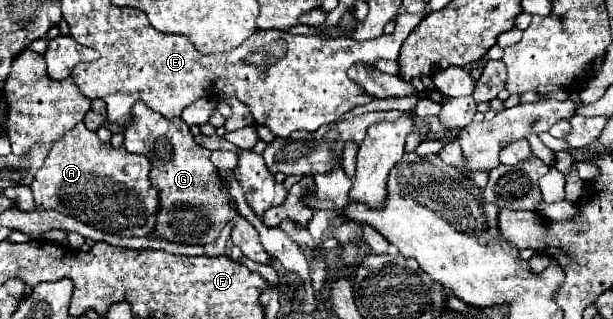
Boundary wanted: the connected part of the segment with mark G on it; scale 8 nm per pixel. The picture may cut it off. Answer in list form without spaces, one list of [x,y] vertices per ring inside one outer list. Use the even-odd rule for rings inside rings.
[[[143,102],[133,108],[133,122],[125,130],[125,148],[133,154],[143,154],[151,160],[151,182],[159,192],[159,212],[155,214],[155,230],[151,238],[167,240],[175,244],[205,246],[217,240],[217,234],[225,224],[233,224],[231,240],[243,250],[243,254],[255,262],[267,264],[269,254],[265,252],[259,232],[245,220],[237,208],[235,198],[219,178],[209,156],[211,150],[195,144],[189,126],[179,120],[167,120],[161,114],[147,108]]]

